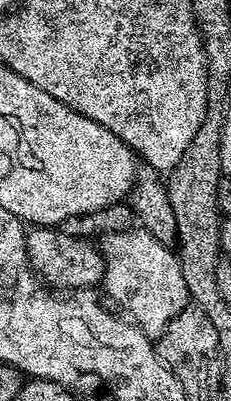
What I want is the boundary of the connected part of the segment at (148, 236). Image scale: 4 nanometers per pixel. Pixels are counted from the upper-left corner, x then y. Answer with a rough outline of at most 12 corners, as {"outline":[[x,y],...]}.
{"outline":[[144,229],[106,234],[110,304],[160,337],[190,306],[181,260]]}

